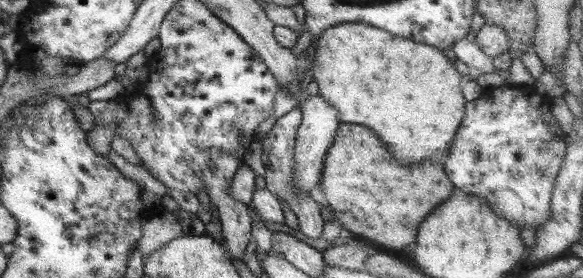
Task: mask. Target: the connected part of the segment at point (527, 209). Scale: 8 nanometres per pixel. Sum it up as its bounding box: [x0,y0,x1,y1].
[443,84,567,230]

